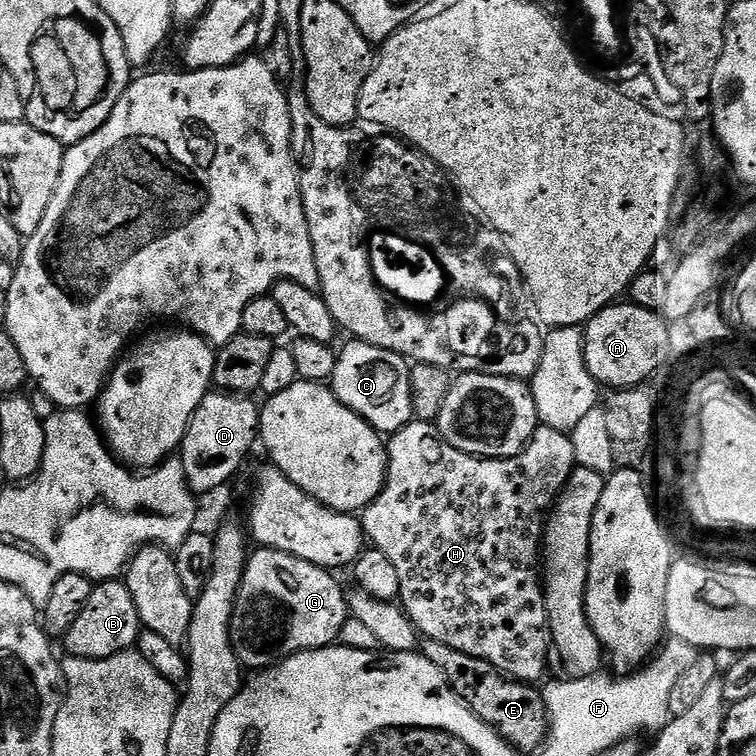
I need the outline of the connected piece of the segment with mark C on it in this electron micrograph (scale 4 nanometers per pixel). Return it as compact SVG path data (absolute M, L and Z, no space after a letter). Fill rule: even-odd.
M355 338L339 349L334 374L330 381L332 393L352 412L356 412L371 428L381 434L397 432L411 424L412 387L410 386L410 364L397 352L367 344Z

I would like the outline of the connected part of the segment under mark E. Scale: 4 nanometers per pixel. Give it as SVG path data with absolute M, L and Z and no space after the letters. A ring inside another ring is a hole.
M425 639L422 655L443 672L452 692L482 722L486 722L499 736L503 736L517 753L539 753L548 739L550 725L543 691L528 682L521 682L505 676L490 662L474 658L462 650L454 650L437 640Z

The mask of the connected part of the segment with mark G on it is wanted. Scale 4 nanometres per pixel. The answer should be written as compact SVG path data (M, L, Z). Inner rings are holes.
M257 547L249 555L230 625L232 645L245 669L271 668L287 656L339 641L350 620L349 597L332 576L329 569L276 548Z

